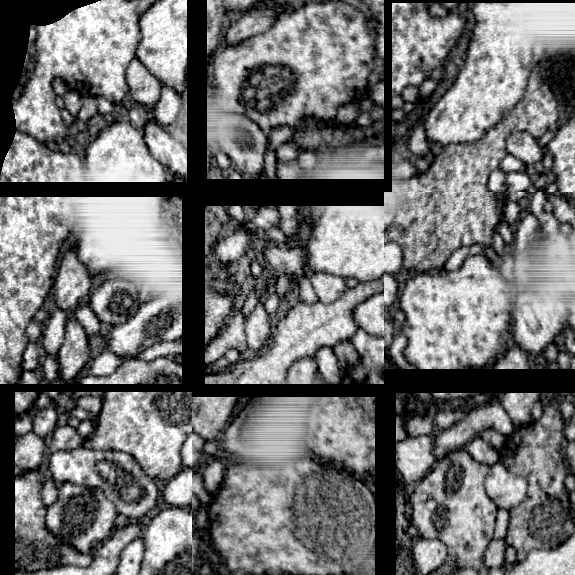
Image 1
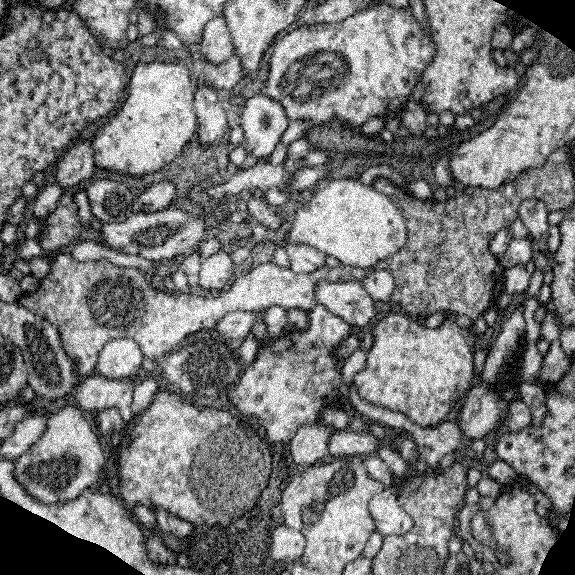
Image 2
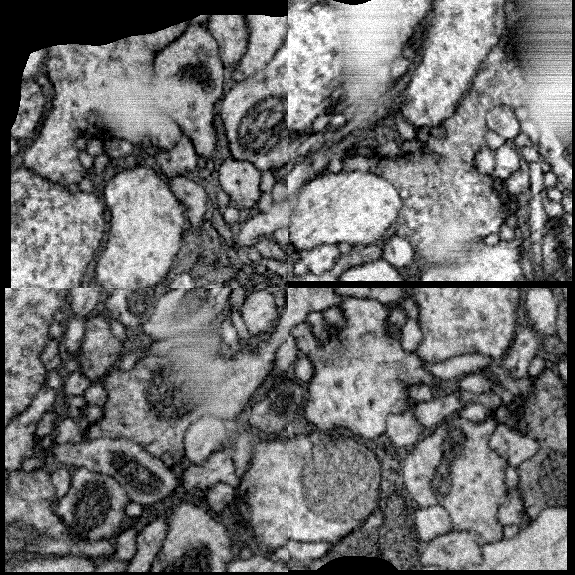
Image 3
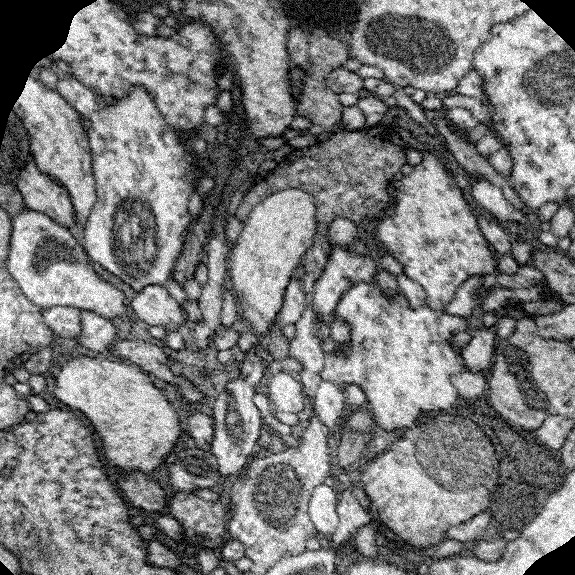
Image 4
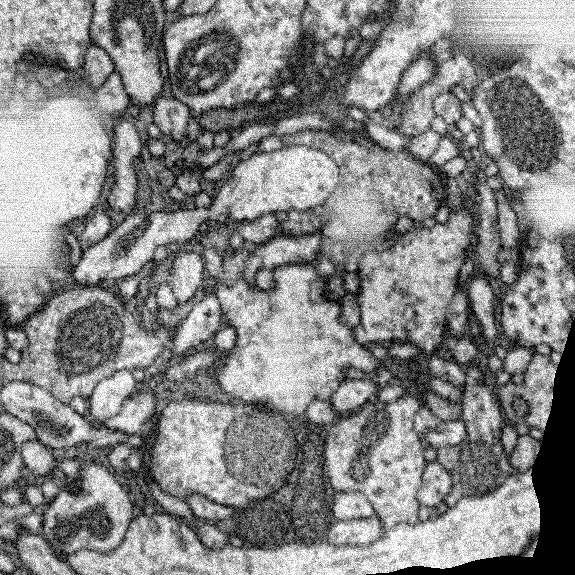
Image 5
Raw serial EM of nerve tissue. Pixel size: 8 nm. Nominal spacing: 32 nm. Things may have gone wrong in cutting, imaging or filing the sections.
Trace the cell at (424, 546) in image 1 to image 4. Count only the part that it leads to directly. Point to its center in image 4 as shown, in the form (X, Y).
(553, 432)

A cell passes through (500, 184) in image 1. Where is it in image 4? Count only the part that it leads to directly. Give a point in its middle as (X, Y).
(354, 121)

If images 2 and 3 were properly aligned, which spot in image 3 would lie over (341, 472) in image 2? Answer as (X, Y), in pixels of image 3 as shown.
(448, 434)

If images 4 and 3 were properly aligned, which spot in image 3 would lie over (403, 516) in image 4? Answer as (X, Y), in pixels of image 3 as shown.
(266, 502)

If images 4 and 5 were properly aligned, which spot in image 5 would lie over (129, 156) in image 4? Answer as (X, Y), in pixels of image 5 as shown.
(255, 12)

